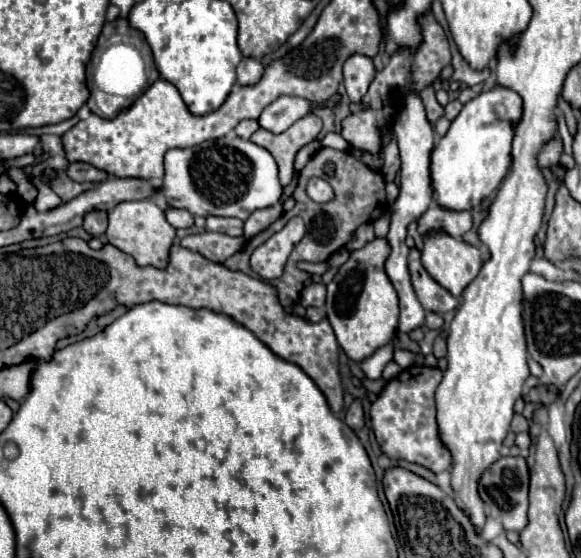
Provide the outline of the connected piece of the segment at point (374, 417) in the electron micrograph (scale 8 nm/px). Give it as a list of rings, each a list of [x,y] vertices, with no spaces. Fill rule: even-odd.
[[[412,365],[394,377],[370,405],[372,431],[376,435],[378,447],[384,455],[390,457],[392,465],[398,465],[400,459],[422,465],[432,473],[442,473],[450,467],[450,451],[438,439],[436,427],[436,407],[434,393],[442,381],[442,371],[438,367]]]

